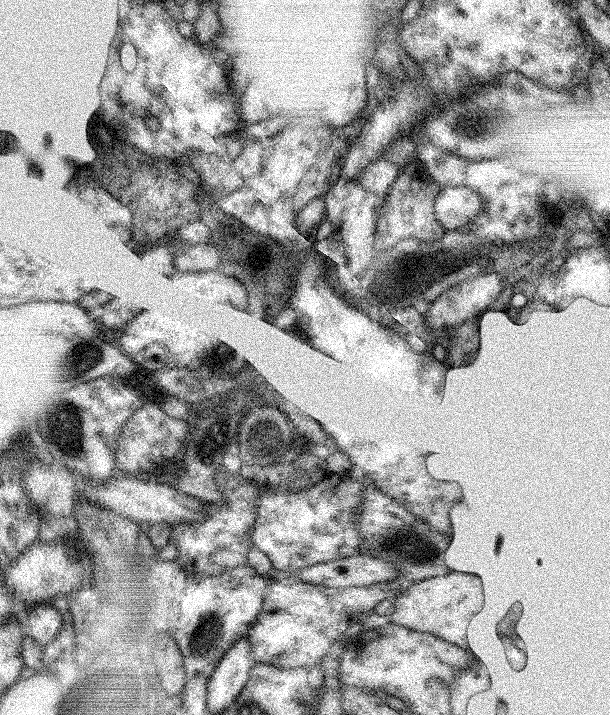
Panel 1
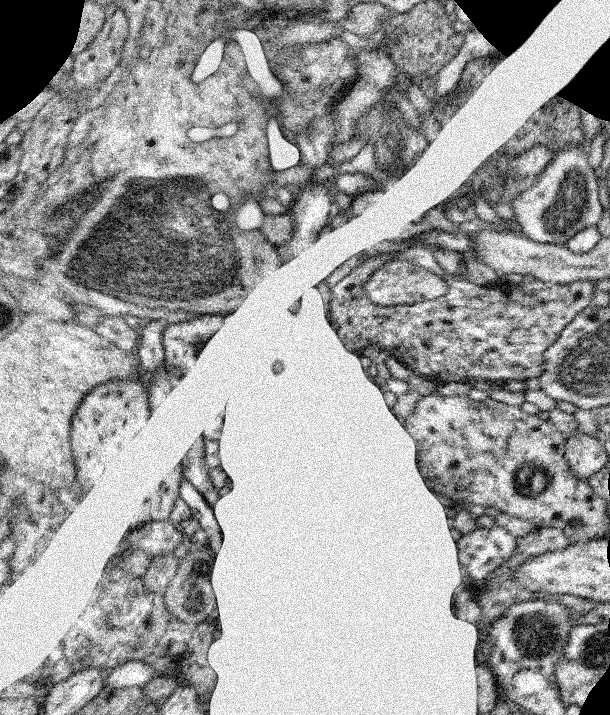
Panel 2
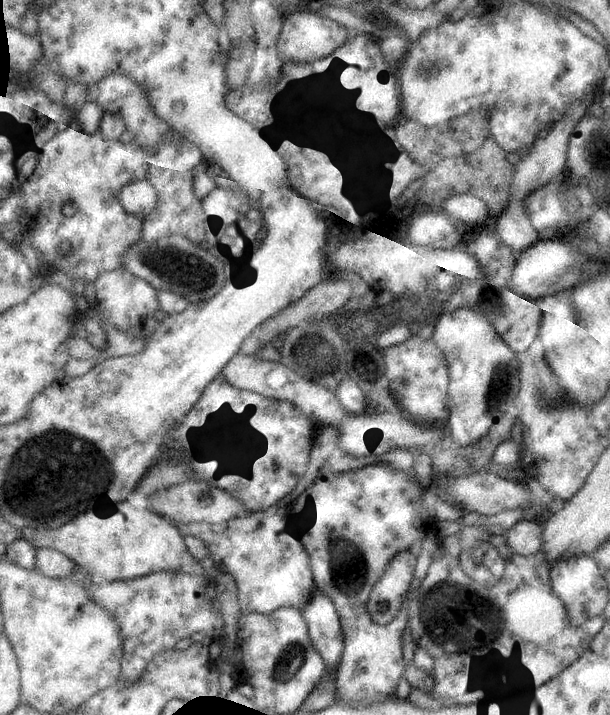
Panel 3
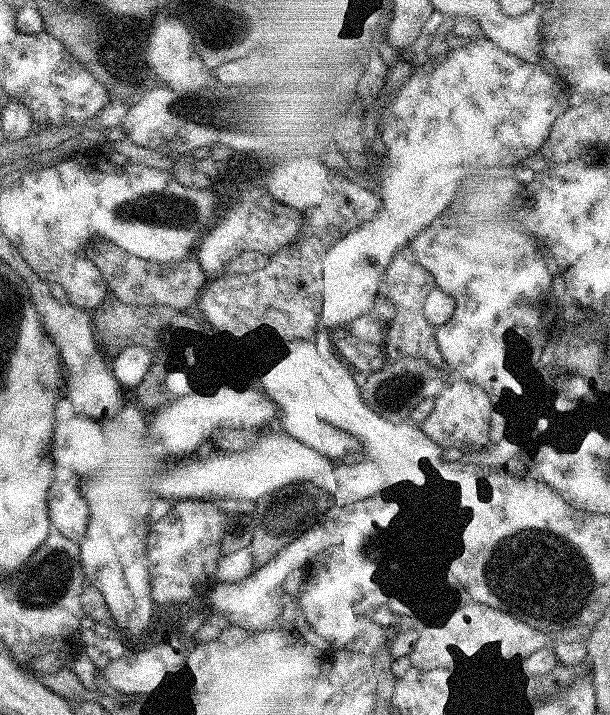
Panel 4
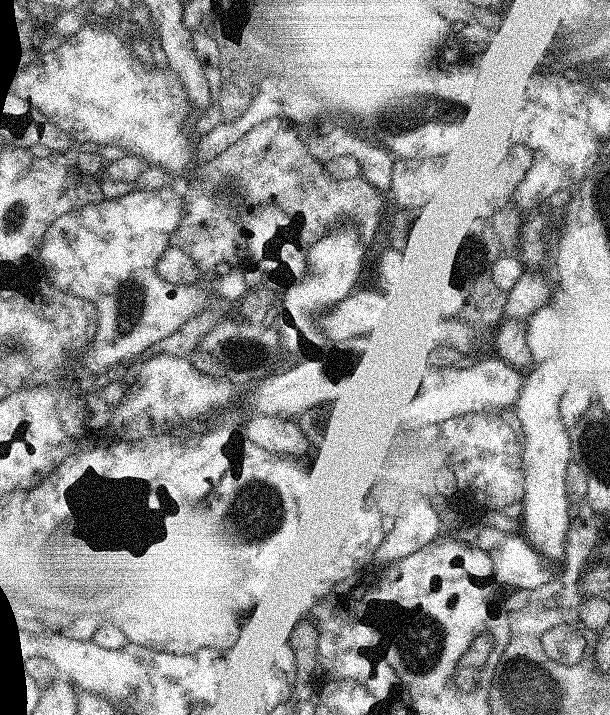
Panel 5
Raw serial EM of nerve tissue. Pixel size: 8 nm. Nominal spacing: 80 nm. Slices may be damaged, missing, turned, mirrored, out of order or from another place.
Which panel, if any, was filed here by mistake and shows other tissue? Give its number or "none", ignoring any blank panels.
2

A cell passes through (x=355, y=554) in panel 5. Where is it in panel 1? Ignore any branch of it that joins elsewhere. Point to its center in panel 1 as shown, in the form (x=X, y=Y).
(x=302, y=528)

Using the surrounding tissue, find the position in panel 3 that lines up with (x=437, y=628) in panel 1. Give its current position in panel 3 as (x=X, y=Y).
(x=143, y=564)

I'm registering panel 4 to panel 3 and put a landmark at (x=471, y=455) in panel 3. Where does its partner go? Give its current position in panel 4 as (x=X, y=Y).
(x=132, y=635)

